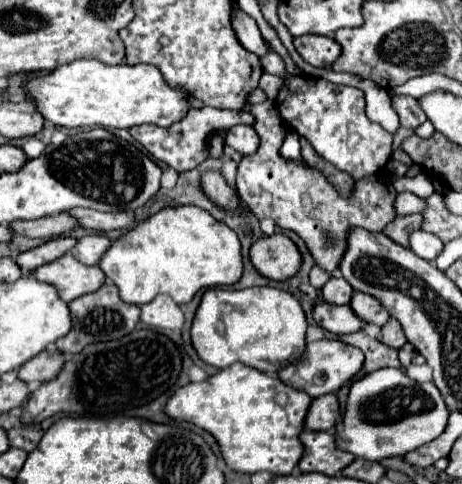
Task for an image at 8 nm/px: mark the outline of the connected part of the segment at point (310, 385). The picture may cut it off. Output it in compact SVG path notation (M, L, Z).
M319 340L319 342L309 342L307 354L299 358L299 362L293 362L291 366L279 370L279 378L297 388L307 392L311 398L319 398L329 392L339 392L359 370L363 368L363 354L355 346L349 346L341 340Z

